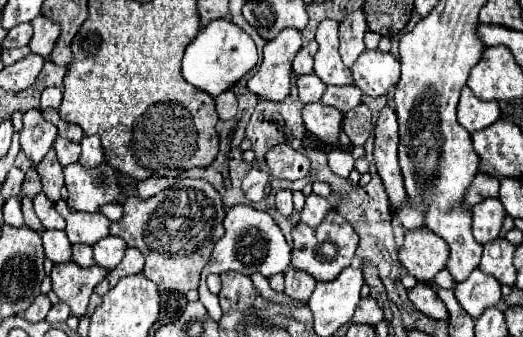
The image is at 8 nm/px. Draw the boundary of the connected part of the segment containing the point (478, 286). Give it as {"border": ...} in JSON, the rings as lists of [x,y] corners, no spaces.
{"border":[[[473,270],[471,276],[455,286],[455,298],[459,300],[461,308],[477,320],[485,308],[493,308],[501,304],[501,284],[493,278],[483,274],[481,270]]]}

